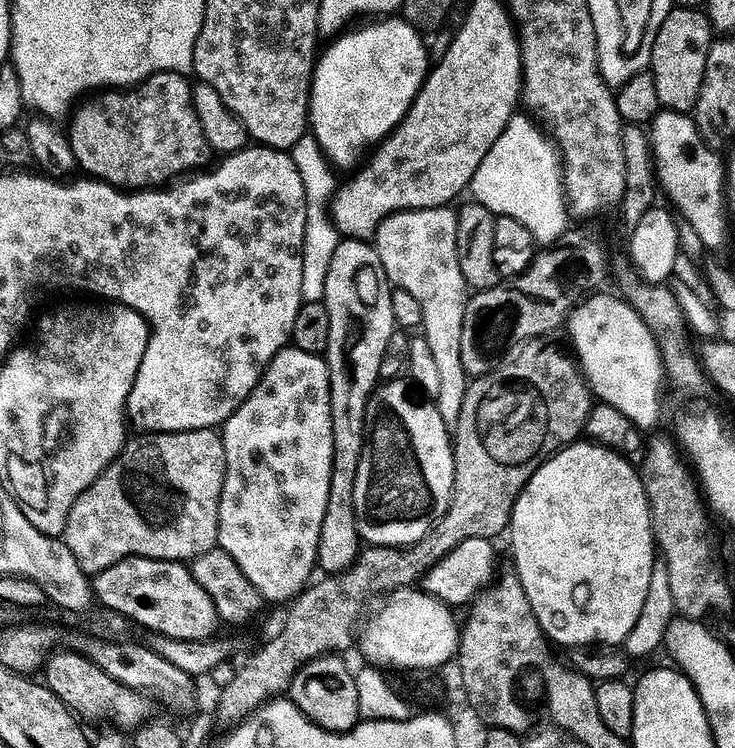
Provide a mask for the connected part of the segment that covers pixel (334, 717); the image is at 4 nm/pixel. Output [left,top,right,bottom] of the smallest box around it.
[290,654,362,732]

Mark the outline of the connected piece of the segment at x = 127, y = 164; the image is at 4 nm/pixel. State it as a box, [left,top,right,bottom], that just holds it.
[70,72,210,192]

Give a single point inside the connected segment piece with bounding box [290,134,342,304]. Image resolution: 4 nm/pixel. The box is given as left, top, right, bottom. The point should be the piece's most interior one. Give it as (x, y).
(322, 239)

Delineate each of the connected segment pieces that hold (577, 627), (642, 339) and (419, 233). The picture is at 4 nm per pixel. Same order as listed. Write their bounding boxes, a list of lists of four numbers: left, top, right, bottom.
[[510,442,658,648],[566,294,666,430],[374,207,470,426]]

